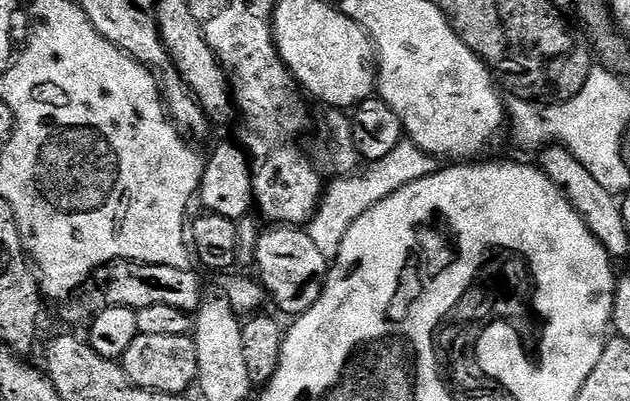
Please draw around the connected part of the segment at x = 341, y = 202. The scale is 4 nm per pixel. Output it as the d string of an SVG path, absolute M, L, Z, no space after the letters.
M405 139L385 155L385 159L377 159L370 162L366 167L350 175L339 175L334 178L335 182L326 186L323 199L319 202L319 209L312 215L305 228L313 239L313 244L328 259L335 258L341 251L341 239L345 239L345 231L369 211L369 207L377 207L381 199L389 199L401 187L409 183L417 183L417 179L425 179L433 175L441 168L440 158L434 157L431 153L426 153L418 149L410 139Z

